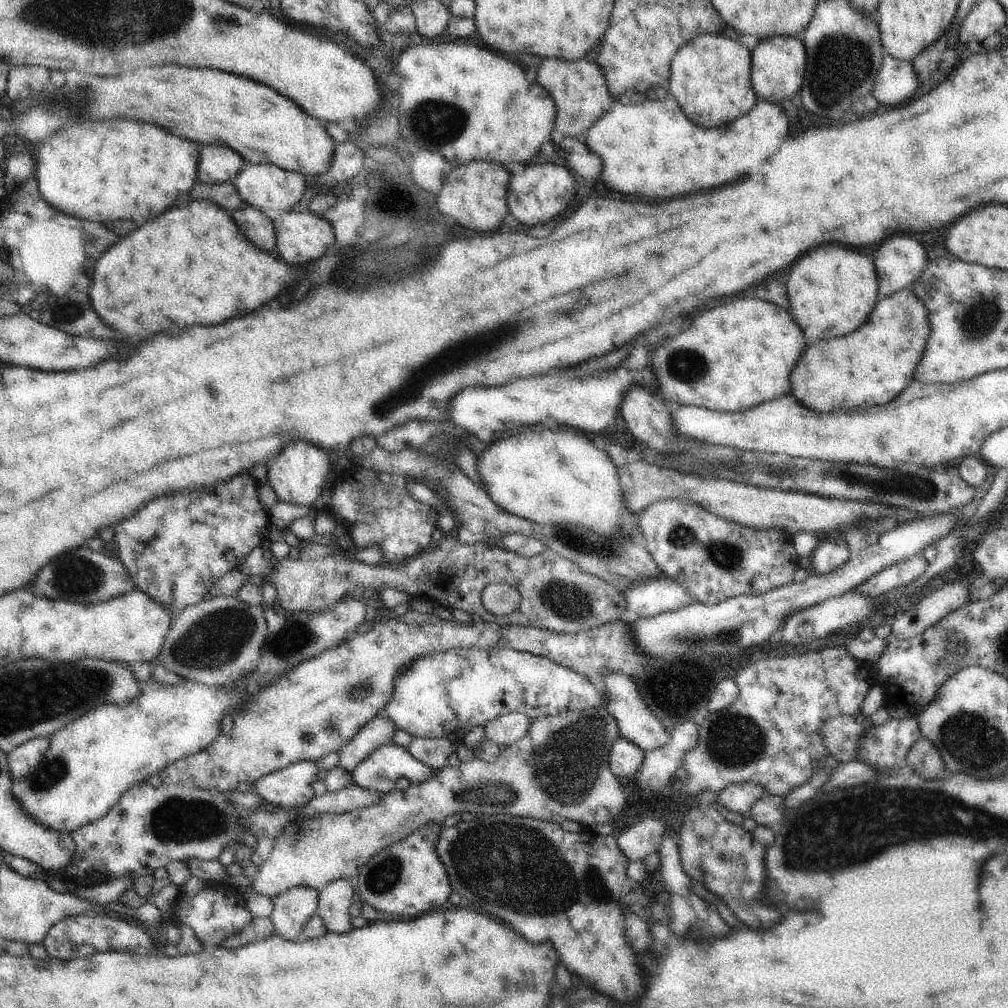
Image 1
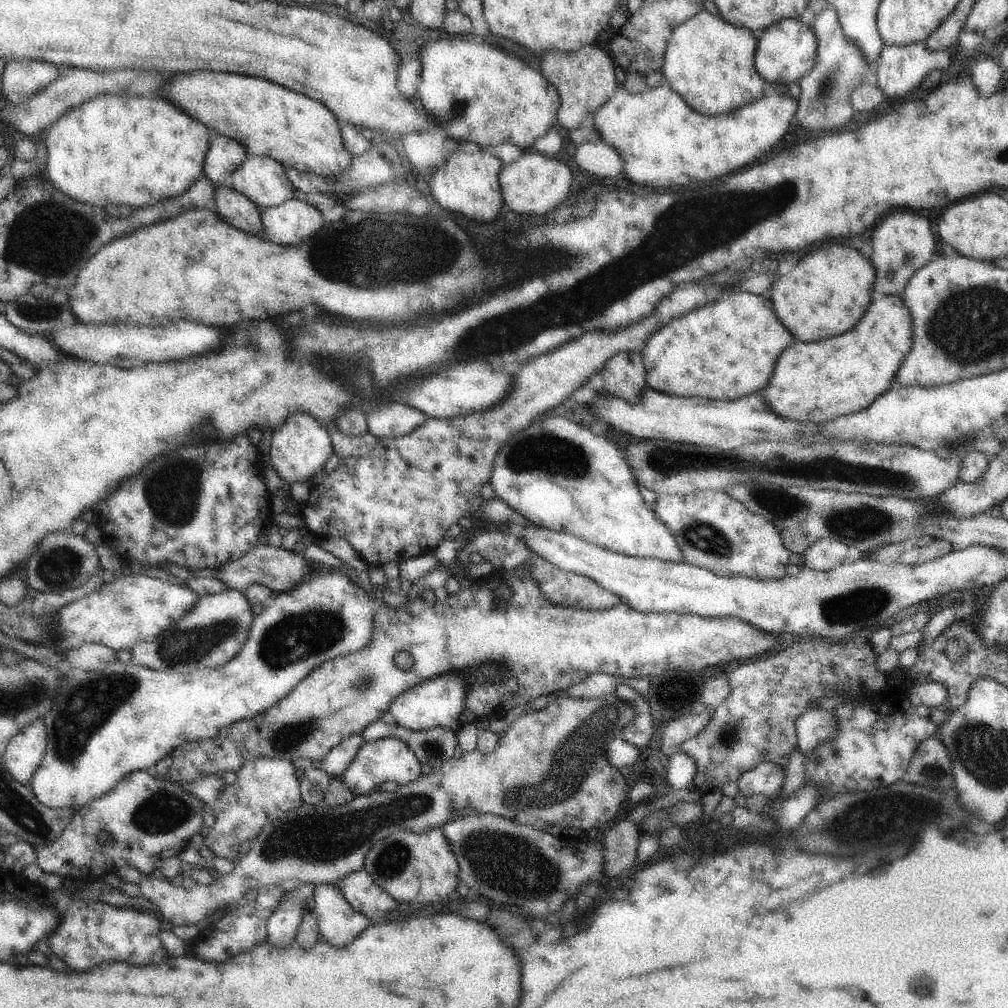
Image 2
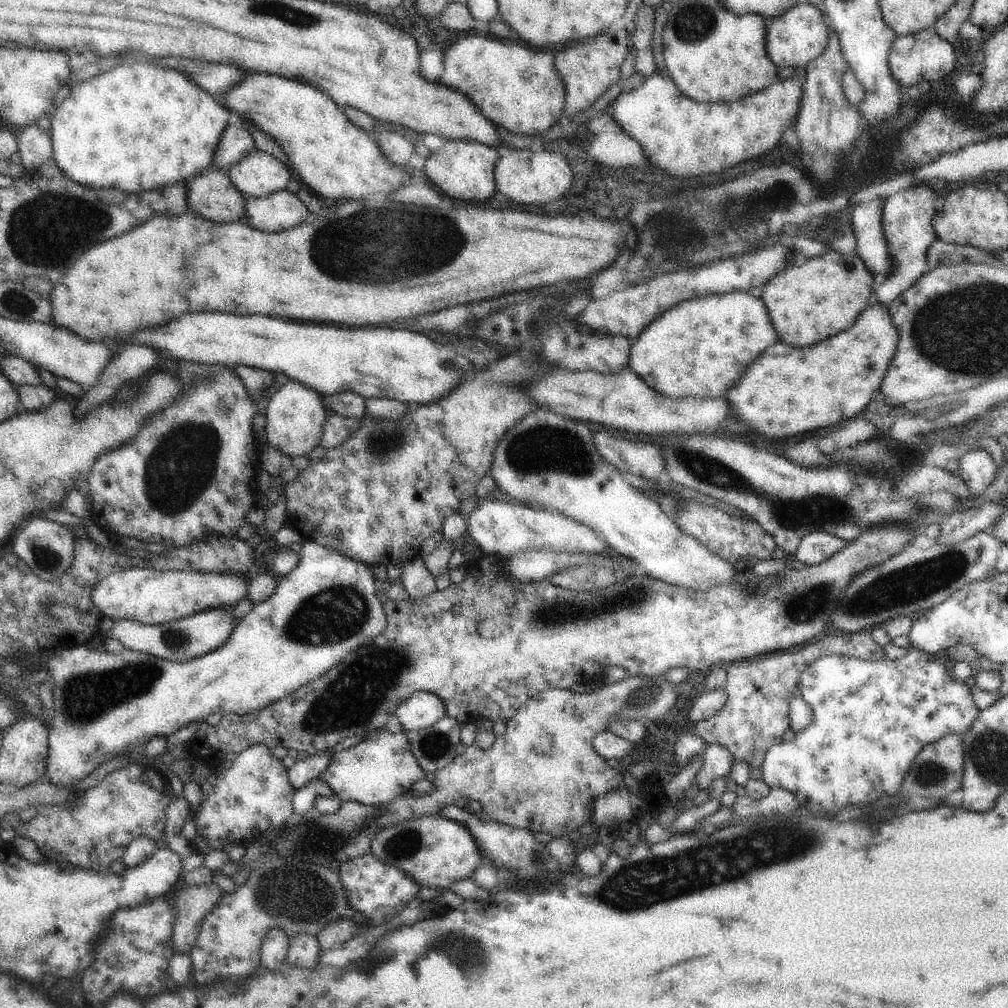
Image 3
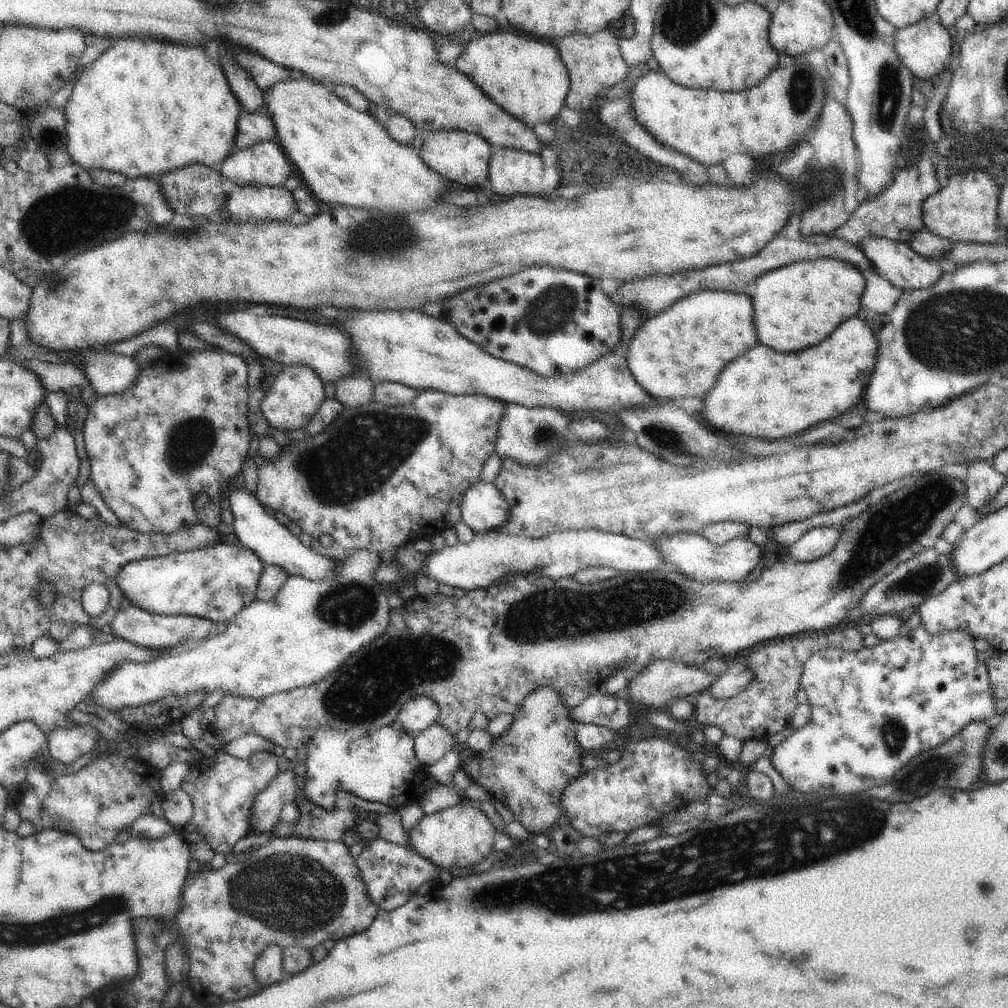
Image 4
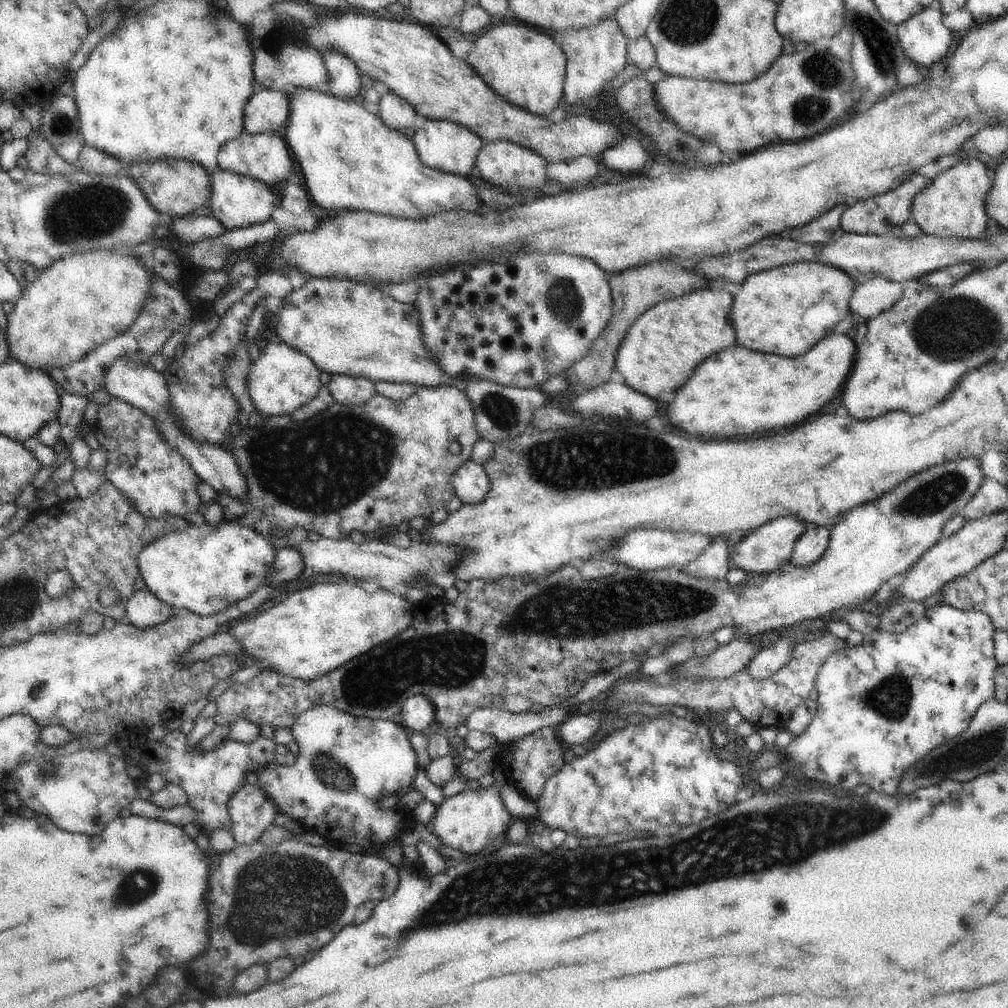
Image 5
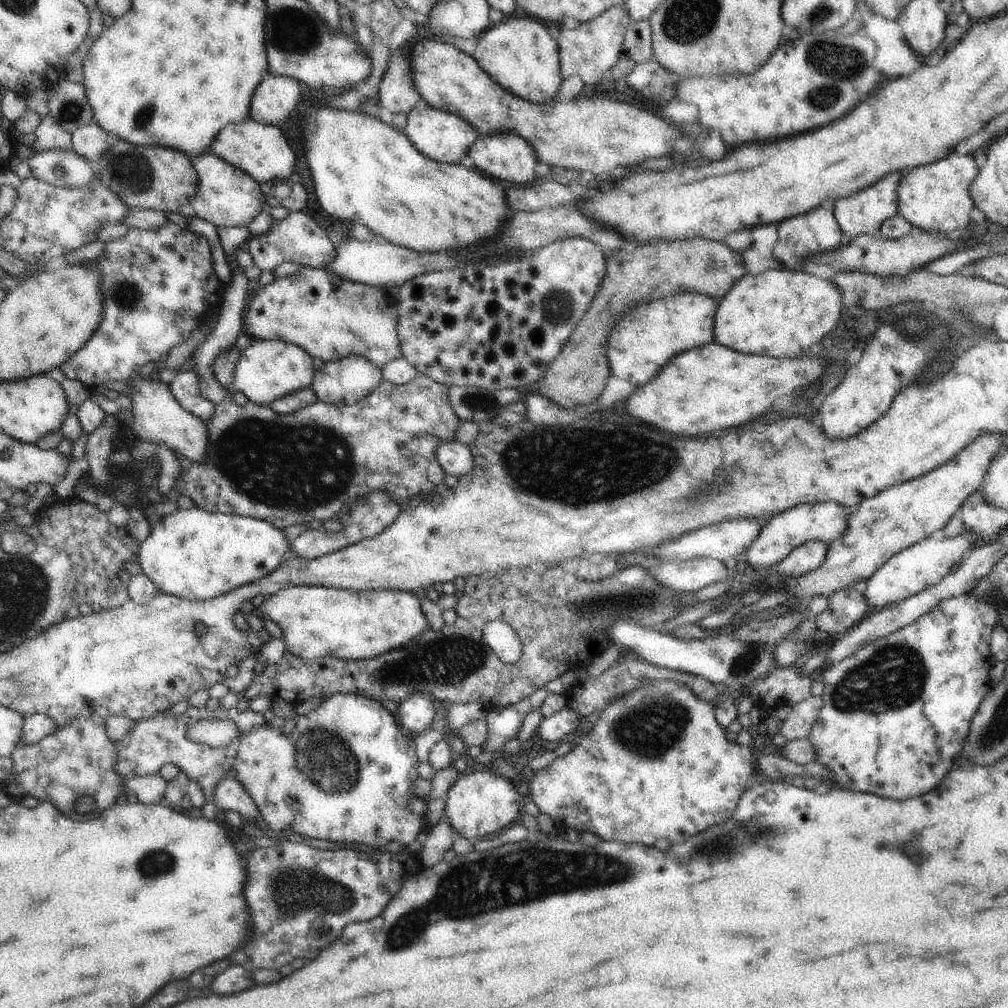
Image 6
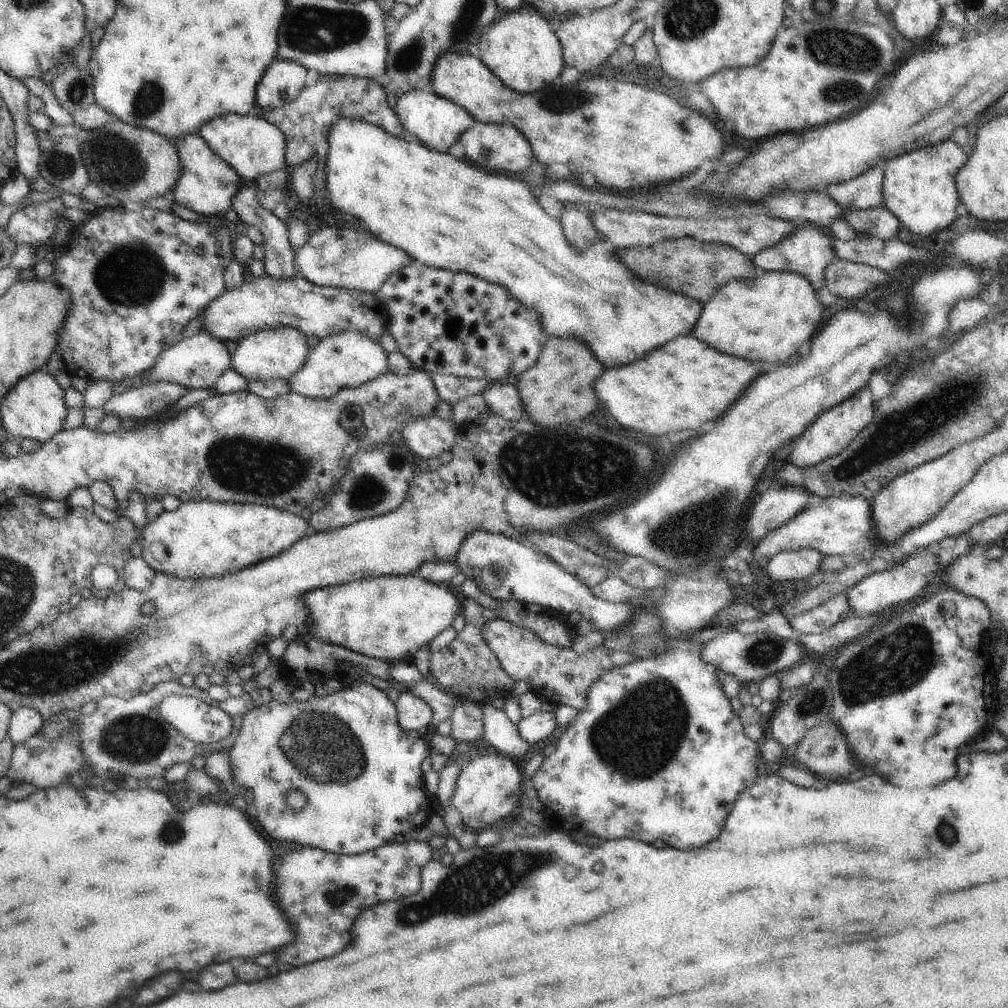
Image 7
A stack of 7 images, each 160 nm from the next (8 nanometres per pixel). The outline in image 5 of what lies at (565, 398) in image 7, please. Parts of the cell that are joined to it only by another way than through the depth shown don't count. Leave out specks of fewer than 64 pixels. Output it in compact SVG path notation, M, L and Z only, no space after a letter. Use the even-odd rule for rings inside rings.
M654 262L644 268L630 268L612 278L611 295L613 298L612 316L603 333L593 342L588 354L573 364L565 373L569 378L572 392L579 395L597 386L613 381L616 372L615 360L628 330L642 316L657 304L678 298L704 287L712 286L705 277L690 274L672 262Z

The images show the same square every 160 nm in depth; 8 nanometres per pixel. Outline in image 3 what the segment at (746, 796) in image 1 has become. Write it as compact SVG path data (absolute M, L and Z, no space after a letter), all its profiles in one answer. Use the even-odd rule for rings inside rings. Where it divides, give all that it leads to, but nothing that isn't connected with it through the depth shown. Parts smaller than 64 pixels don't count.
M910 646L912 649L900 660L891 660L889 657L885 659L868 660L857 659L854 657L843 657L842 655L822 656L815 660L804 672L800 675L798 688L800 688L801 697L813 708L814 724L799 732L794 740L790 742L782 741L779 745L772 746L765 754L765 759L761 764L761 779L770 788L783 788L794 794L799 802L802 810L808 808L814 816L822 816L822 814L836 814L840 810L844 810L846 806L860 806L862 802L870 802L870 800L878 800L884 795L893 795L899 793L903 783L903 778L906 776L907 770L910 768L912 761L920 754L920 751L927 744L940 740L946 735L960 735L965 733L975 721L976 715L980 712L976 703L973 701L971 690L966 682L955 682L952 680L952 665L948 660L932 658L931 654L918 650L916 647Z

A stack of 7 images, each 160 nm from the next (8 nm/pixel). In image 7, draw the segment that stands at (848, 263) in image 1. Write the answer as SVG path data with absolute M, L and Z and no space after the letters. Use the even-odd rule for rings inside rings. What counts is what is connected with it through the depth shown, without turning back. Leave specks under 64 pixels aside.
M765 271L755 279L732 281L716 291L704 304L692 336L738 358L784 362L794 358L804 342L812 340L824 310L820 296L806 277L788 271Z

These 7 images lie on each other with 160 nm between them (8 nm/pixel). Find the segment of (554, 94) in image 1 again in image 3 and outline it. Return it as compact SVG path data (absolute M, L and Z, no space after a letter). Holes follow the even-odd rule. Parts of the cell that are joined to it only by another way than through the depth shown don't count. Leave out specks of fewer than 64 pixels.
M620 30L618 34L602 33L590 43L567 44L556 54L556 70L563 78L566 89L566 102L563 115L575 120L589 112L590 106L614 84L622 83L625 77L620 74L620 66L624 62L627 50L626 32Z

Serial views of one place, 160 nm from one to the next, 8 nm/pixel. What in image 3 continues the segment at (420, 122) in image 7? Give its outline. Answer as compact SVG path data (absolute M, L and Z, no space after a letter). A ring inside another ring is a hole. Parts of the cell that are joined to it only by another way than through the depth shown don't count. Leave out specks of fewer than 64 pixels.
M448 140L440 150L432 153L423 168L422 175L447 198L484 206L497 192L495 166L500 158L496 146L486 146L478 141Z

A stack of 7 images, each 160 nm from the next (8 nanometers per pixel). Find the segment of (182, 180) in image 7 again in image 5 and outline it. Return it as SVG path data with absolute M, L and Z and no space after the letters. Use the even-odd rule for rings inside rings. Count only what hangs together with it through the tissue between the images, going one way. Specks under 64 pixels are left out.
M222 169L211 174L211 179L211 197L204 211L210 212L228 230L264 224L270 220L274 210L283 204L282 199L264 181Z

